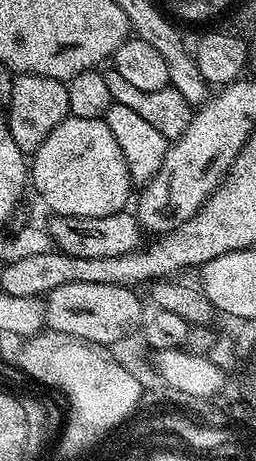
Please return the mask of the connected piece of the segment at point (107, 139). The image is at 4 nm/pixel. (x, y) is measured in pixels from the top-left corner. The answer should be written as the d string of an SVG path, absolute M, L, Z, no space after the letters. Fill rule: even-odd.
M73 115L59 124L31 157L30 184L44 199L49 213L86 218L125 211L129 207L128 195L134 191L126 158L122 158L118 141L114 139L114 134L110 134L107 119Z

